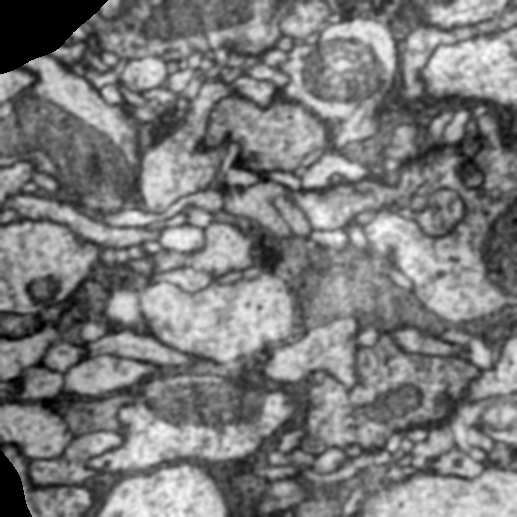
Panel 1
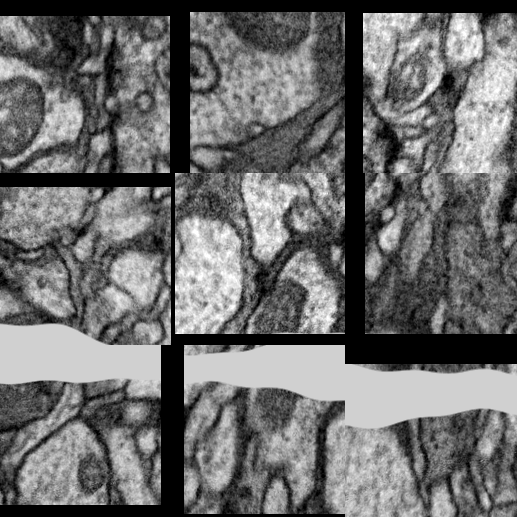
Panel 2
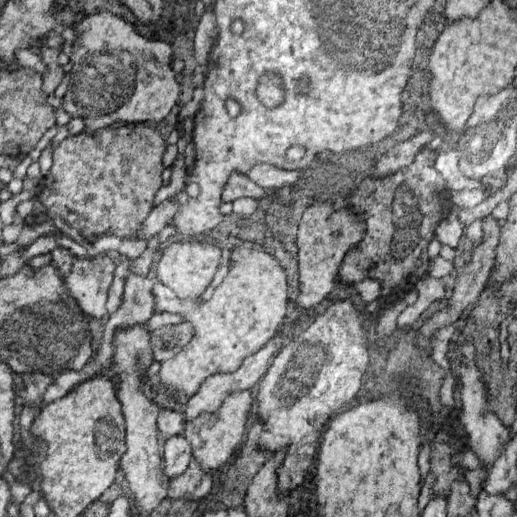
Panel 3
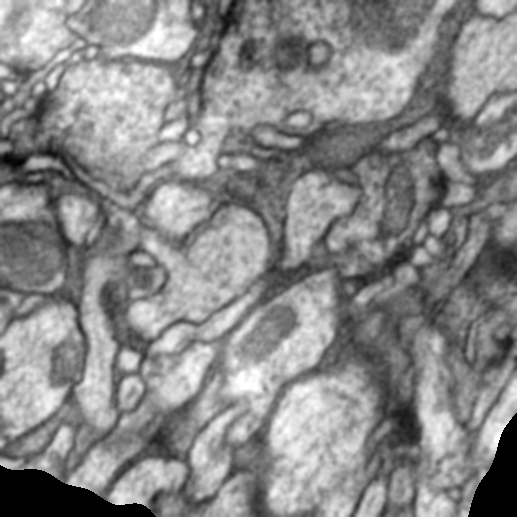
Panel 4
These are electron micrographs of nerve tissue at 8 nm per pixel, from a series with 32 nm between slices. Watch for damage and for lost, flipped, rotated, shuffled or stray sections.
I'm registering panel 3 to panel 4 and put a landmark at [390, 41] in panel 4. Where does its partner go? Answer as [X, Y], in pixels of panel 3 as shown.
[371, 60]

